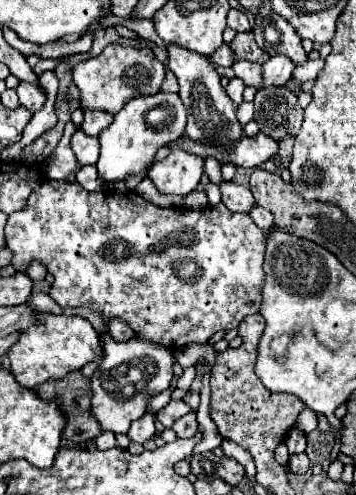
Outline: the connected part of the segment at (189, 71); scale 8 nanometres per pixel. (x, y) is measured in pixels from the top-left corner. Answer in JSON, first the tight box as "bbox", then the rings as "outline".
{"bbox":[167,44,245,148],"outline":[[[175,44],[167,46],[167,54],[169,54],[167,68],[177,76],[179,86],[181,86],[179,96],[189,112],[187,130],[185,130],[187,136],[197,144],[231,148],[245,134],[243,134],[243,128],[235,116],[237,108],[231,102],[231,98],[227,96],[225,88],[221,86],[217,70],[209,64],[209,60],[205,56],[199,56],[197,52],[191,52],[187,48],[175,48]]]}

